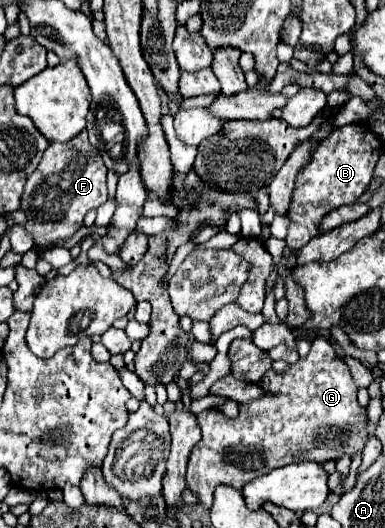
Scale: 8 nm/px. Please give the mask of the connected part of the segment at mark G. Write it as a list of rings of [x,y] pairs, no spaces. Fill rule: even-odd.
[[[324,337],[314,339],[304,359],[298,359],[284,373],[276,373],[274,369],[266,371],[258,385],[262,387],[264,395],[250,403],[240,403],[240,407],[252,409],[250,411],[240,409],[236,419],[228,419],[224,413],[210,411],[202,411],[196,415],[196,421],[202,429],[202,439],[198,441],[198,447],[194,447],[190,455],[186,481],[188,489],[192,489],[194,495],[200,497],[200,503],[204,503],[208,509],[214,503],[214,489],[218,485],[242,489],[250,479],[256,479],[260,475],[270,473],[272,469],[286,467],[296,461],[316,461],[322,465],[326,461],[338,461],[344,455],[354,459],[356,455],[362,455],[362,449],[368,441],[366,409],[356,401],[358,387],[350,375],[346,361],[332,353],[332,345],[328,343],[328,339]]]

